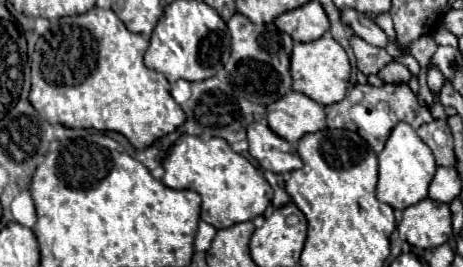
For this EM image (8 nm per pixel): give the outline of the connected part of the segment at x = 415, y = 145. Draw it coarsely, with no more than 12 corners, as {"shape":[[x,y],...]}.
{"shape":[[397,123],[379,153],[377,199],[407,209],[427,197],[431,149]]}

